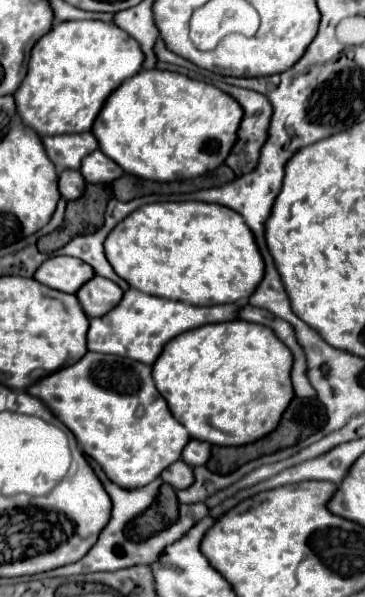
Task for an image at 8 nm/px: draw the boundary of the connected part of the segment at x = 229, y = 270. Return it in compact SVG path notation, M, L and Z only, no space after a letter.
M216 203L142 205L110 231L104 251L112 269L130 287L188 305L244 303L264 275L250 227L236 211Z

